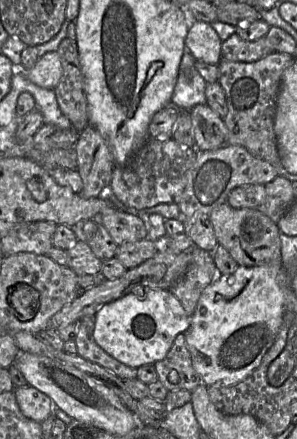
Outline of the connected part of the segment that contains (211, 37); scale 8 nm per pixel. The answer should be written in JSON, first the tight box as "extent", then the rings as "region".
{"extent":[185,22,222,65],"region":[[[195,22],[187,33],[185,46],[198,61],[213,65],[219,65],[221,62],[222,41],[209,23]]]}

